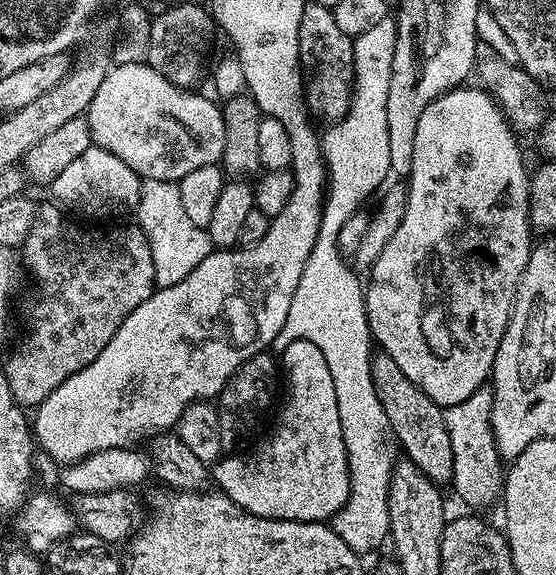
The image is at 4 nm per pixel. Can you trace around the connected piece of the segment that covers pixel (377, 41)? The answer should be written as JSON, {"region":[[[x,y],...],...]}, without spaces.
{"region":[[[388,17],[365,29],[365,33],[354,36],[355,87],[351,90],[351,104],[345,117],[334,120],[328,126],[331,128],[321,135],[323,162],[327,164],[327,186],[317,241],[313,241],[313,253],[309,253],[309,261],[305,261],[301,281],[297,281],[297,293],[293,293],[289,317],[285,317],[285,325],[281,325],[281,333],[277,333],[274,341],[274,346],[279,349],[298,339],[313,341],[329,364],[329,374],[341,381],[337,386],[337,413],[341,416],[341,433],[345,437],[351,488],[345,505],[335,515],[333,526],[341,541],[357,553],[375,551],[383,542],[388,542],[391,534],[389,481],[395,474],[397,447],[385,409],[381,409],[377,389],[373,387],[373,336],[371,326],[367,324],[364,280],[359,280],[359,275],[351,270],[343,275],[343,287],[330,287],[326,275],[330,271],[341,270],[345,263],[337,245],[341,225],[356,215],[362,208],[359,206],[375,190],[378,192],[388,182],[387,175],[392,174],[385,105],[389,102],[389,77],[393,77],[393,49],[397,49],[398,32],[396,20]]]}

